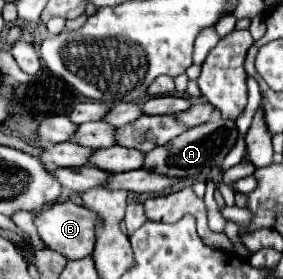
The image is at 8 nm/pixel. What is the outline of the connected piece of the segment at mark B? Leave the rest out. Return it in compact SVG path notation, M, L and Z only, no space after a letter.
M58 202L36 214L36 228L46 246L70 260L80 260L92 254L96 244L96 226L100 226L100 218L92 210L76 206L72 202Z

